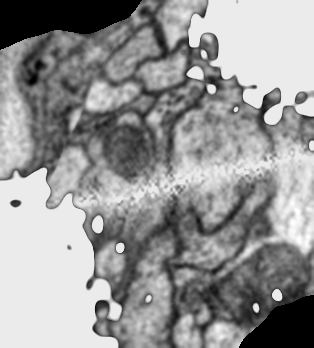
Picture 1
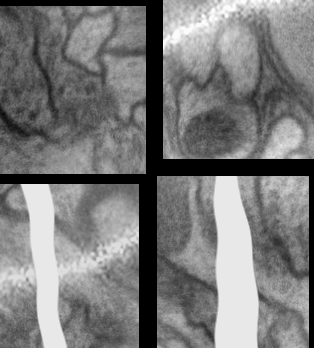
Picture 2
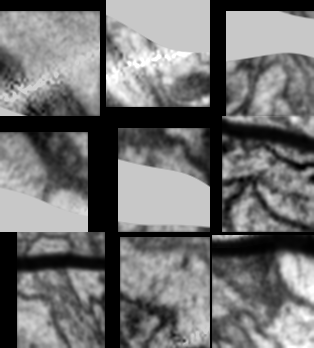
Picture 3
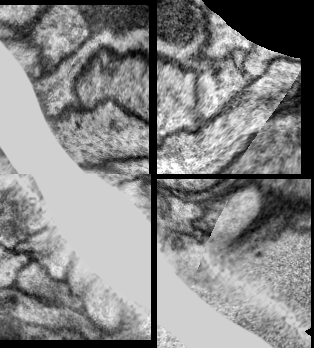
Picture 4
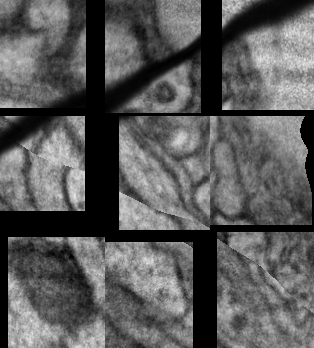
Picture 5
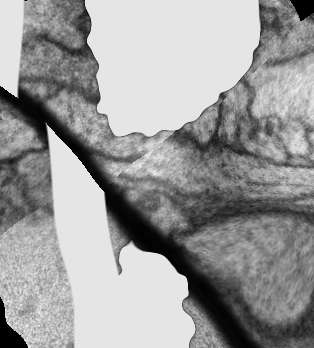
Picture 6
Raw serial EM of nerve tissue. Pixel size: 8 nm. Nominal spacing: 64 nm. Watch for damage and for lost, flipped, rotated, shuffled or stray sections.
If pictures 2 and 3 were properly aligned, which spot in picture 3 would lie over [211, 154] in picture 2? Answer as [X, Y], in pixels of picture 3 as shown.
[199, 97]

